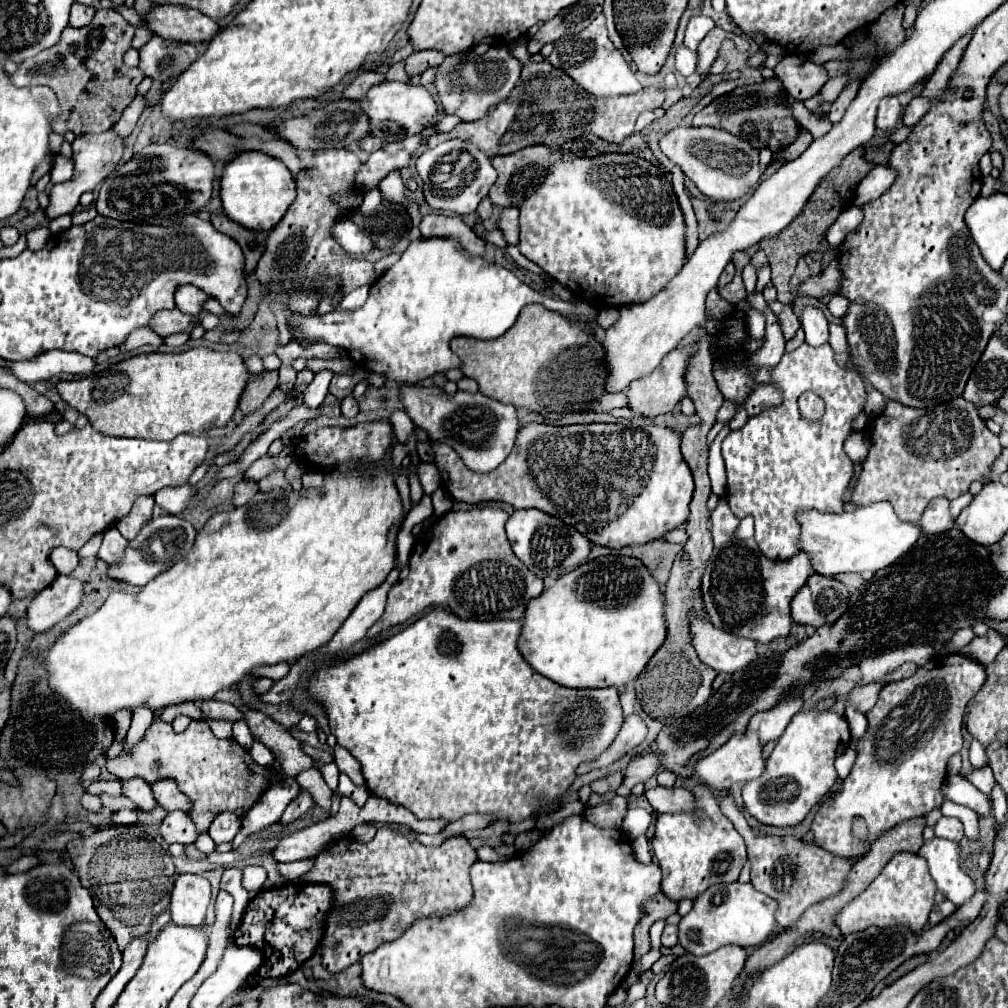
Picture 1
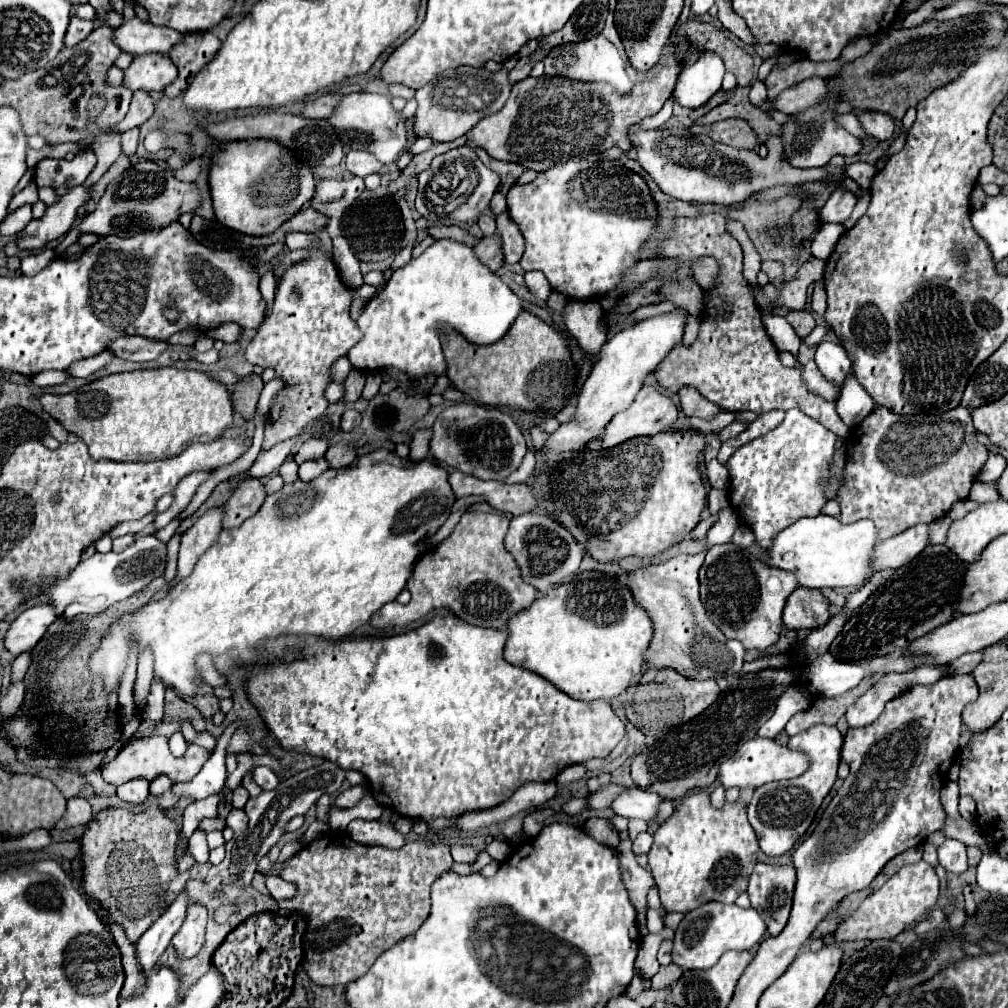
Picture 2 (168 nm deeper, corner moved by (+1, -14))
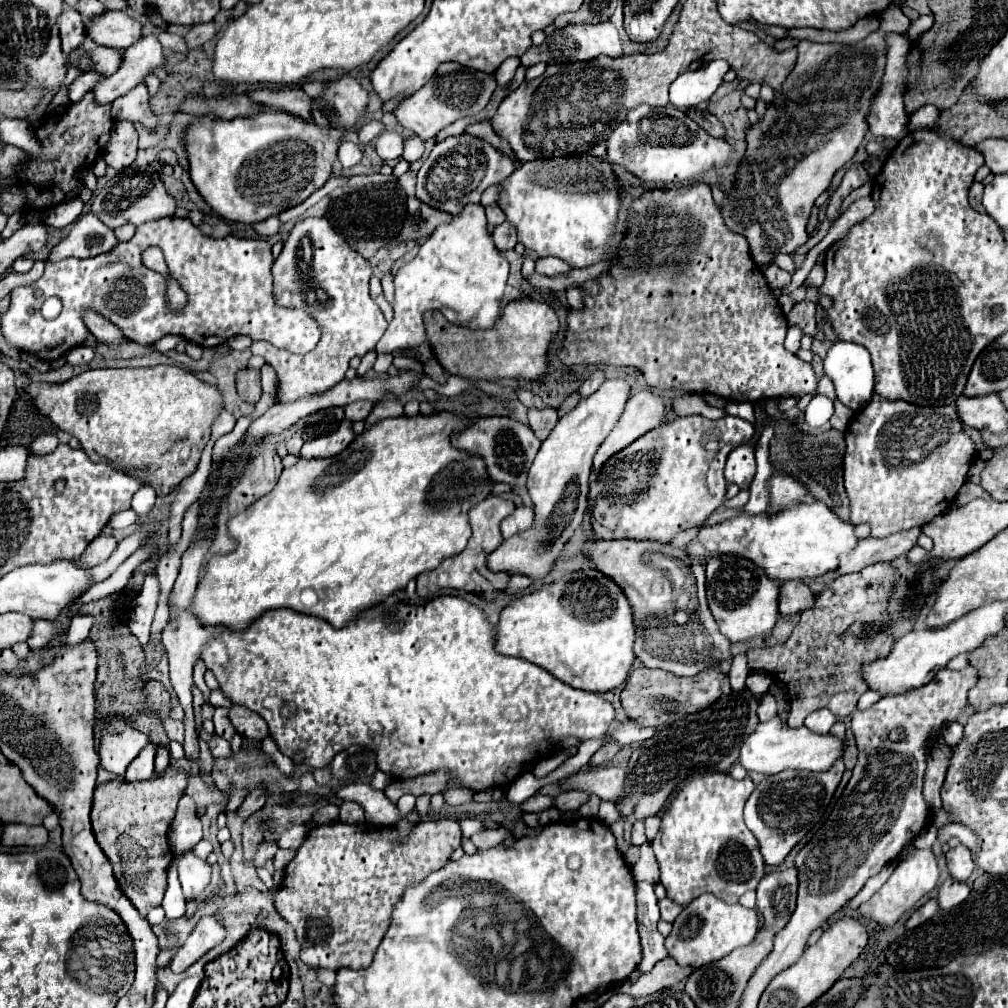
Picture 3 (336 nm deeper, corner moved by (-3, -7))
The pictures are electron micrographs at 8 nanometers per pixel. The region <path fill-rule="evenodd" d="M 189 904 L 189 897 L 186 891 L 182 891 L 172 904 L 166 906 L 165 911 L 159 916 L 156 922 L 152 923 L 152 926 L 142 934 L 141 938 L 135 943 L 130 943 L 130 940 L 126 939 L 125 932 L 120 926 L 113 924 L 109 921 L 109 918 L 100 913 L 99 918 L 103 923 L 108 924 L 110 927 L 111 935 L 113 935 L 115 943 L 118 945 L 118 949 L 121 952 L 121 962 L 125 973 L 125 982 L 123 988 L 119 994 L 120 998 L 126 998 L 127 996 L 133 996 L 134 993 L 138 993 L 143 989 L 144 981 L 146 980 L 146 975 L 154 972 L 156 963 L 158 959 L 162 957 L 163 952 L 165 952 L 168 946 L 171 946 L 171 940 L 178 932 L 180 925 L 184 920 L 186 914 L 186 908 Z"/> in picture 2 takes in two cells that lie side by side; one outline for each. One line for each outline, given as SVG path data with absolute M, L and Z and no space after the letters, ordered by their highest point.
M182 891L172 904L166 906L165 911L156 922L142 934L135 942L135 957L139 969L144 975L154 972L158 959L162 957L171 940L178 932L184 920L189 897L186 891Z
M100 913L99 918L110 927L111 935L113 935L114 941L121 952L125 982L119 997L126 998L127 996L133 996L134 993L138 993L138 991L143 989L144 981L146 980L146 975L139 969L138 962L136 962L135 943L130 943L130 940L126 939L123 928L120 928L120 926L109 921L109 918L106 915Z

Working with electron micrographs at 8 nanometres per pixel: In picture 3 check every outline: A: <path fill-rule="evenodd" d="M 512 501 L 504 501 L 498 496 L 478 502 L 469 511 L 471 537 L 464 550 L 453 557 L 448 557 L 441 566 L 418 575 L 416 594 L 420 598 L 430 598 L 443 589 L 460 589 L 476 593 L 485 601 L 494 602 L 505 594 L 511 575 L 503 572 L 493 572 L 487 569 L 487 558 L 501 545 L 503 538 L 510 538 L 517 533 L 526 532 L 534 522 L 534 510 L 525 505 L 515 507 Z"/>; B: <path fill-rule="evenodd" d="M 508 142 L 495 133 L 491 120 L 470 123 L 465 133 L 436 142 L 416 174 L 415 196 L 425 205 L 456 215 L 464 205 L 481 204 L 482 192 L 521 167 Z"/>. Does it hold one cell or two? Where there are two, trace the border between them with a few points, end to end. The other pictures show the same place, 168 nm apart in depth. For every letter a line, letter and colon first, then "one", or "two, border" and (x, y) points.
A: two, border (515, 508), (499, 524), (502, 538)
B: two, border (465, 133), (467, 132), (489, 142), (495, 148), (508, 155), (515, 167)

